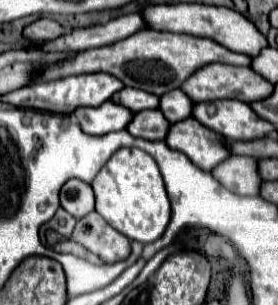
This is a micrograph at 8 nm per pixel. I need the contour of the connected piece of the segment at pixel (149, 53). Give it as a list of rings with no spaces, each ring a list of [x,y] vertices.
[[[144,29],[138,31],[122,41],[116,41],[112,45],[104,45],[98,49],[88,49],[78,53],[74,59],[62,61],[56,67],[46,69],[40,79],[42,81],[52,81],[52,79],[62,79],[68,75],[80,75],[80,73],[110,73],[114,77],[118,77],[126,87],[136,87],[154,95],[164,95],[172,89],[182,87],[182,83],[196,73],[198,69],[202,69],[204,65],[210,63],[226,63],[226,65],[242,65],[242,67],[250,67],[252,57],[242,55],[242,53],[234,53],[226,47],[222,47],[220,43],[212,41],[212,39],[202,39],[202,37],[194,37],[194,35],[186,35],[186,33],[164,33],[164,31],[154,31],[154,29]]]

